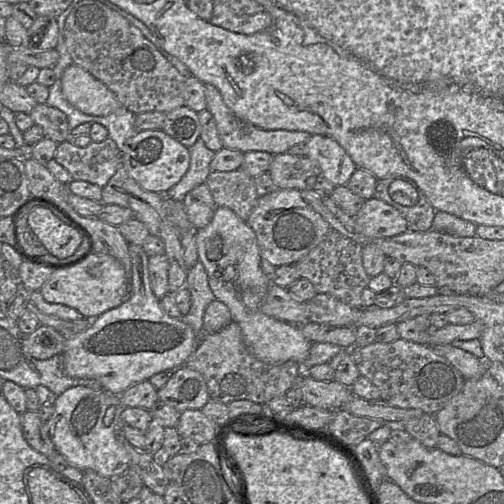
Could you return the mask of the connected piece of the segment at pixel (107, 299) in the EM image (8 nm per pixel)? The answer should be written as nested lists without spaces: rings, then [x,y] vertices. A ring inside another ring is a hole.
[[[94,252],[77,265],[53,270],[39,291],[47,302],[63,304],[77,310],[84,318],[95,319],[102,313],[119,306],[127,298],[128,273],[114,257]]]

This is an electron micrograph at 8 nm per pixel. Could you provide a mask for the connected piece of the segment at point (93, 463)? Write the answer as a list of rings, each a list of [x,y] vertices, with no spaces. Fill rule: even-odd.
[[[74,386],[57,396],[55,410],[49,418],[49,436],[58,453],[81,471],[93,470],[98,474],[112,478],[123,473],[130,467],[130,457],[120,441],[118,431],[122,430],[121,413],[123,404],[120,395],[111,394],[105,390],[95,391],[85,386]]]

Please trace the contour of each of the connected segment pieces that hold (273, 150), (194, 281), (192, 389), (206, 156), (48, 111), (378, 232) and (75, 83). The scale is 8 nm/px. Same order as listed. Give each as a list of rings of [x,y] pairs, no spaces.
[[[204,84],[204,90],[207,103],[206,109],[213,115],[223,147],[227,149],[239,150],[243,153],[263,151],[272,155],[283,154],[286,153],[290,147],[298,143],[307,143],[312,136],[303,131],[263,130],[258,128],[239,119],[224,103],[221,93],[215,86]]]
[[[197,261],[196,264],[189,268],[186,287],[191,294],[191,307],[187,315],[182,316],[182,320],[192,327],[200,339],[205,335],[203,329],[205,309],[215,300],[215,296],[209,286],[206,269],[200,261]]]
[[[184,365],[177,368],[167,383],[157,391],[159,400],[180,413],[201,410],[210,400],[203,376]]]
[[[200,138],[188,149],[190,165],[187,172],[164,196],[183,201],[189,191],[206,182],[211,172],[210,163],[214,158],[215,152],[208,149]]]
[[[37,104],[29,113],[35,124],[39,125],[44,136],[57,144],[68,141],[70,131],[67,116],[57,108],[45,104]]]
[[[374,197],[365,201],[354,219],[357,231],[368,238],[391,238],[408,230],[398,210]]]
[[[76,64],[63,72],[61,88],[64,98],[87,115],[107,116],[122,107],[101,81]]]

